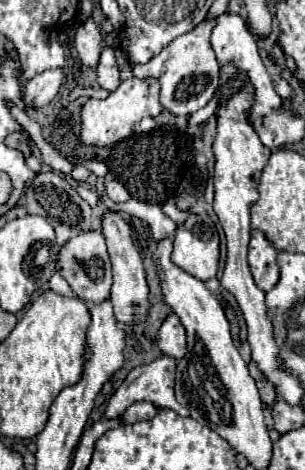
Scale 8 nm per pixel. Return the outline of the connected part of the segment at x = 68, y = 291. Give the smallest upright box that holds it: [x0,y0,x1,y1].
[49,273,77,299]

